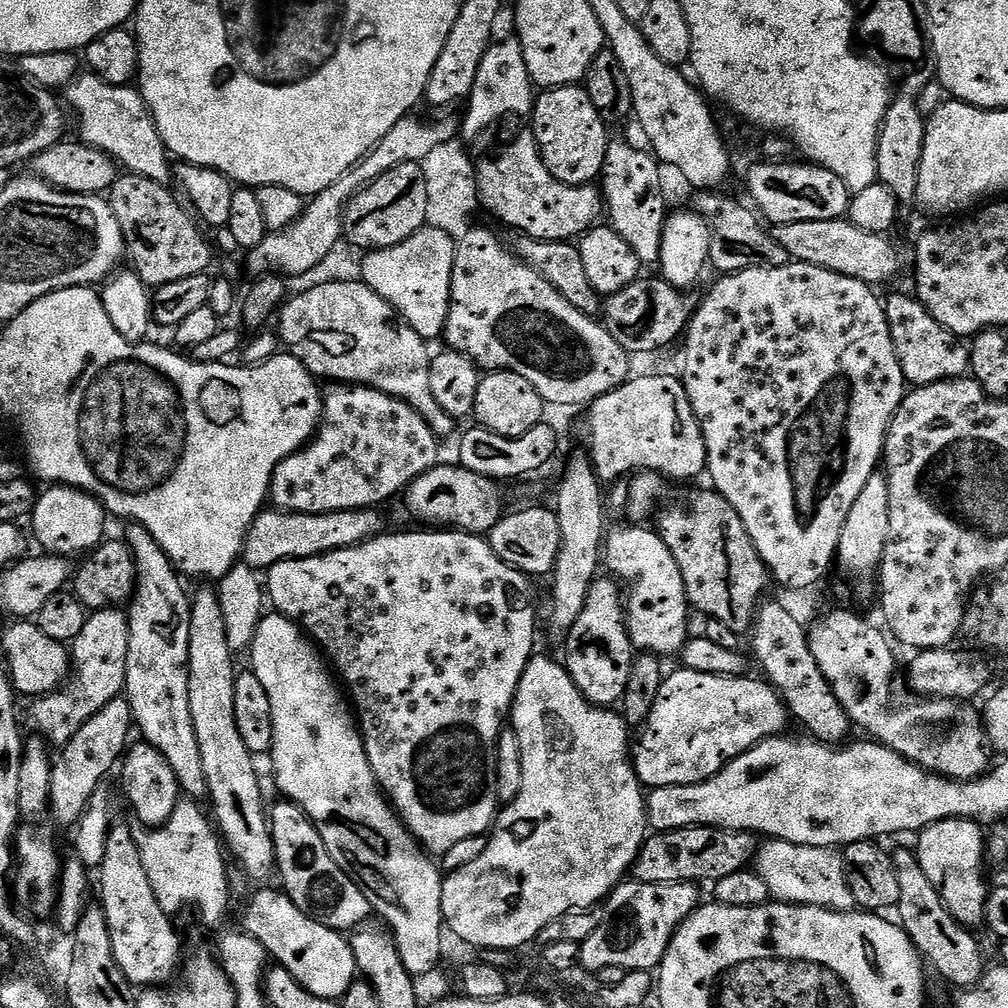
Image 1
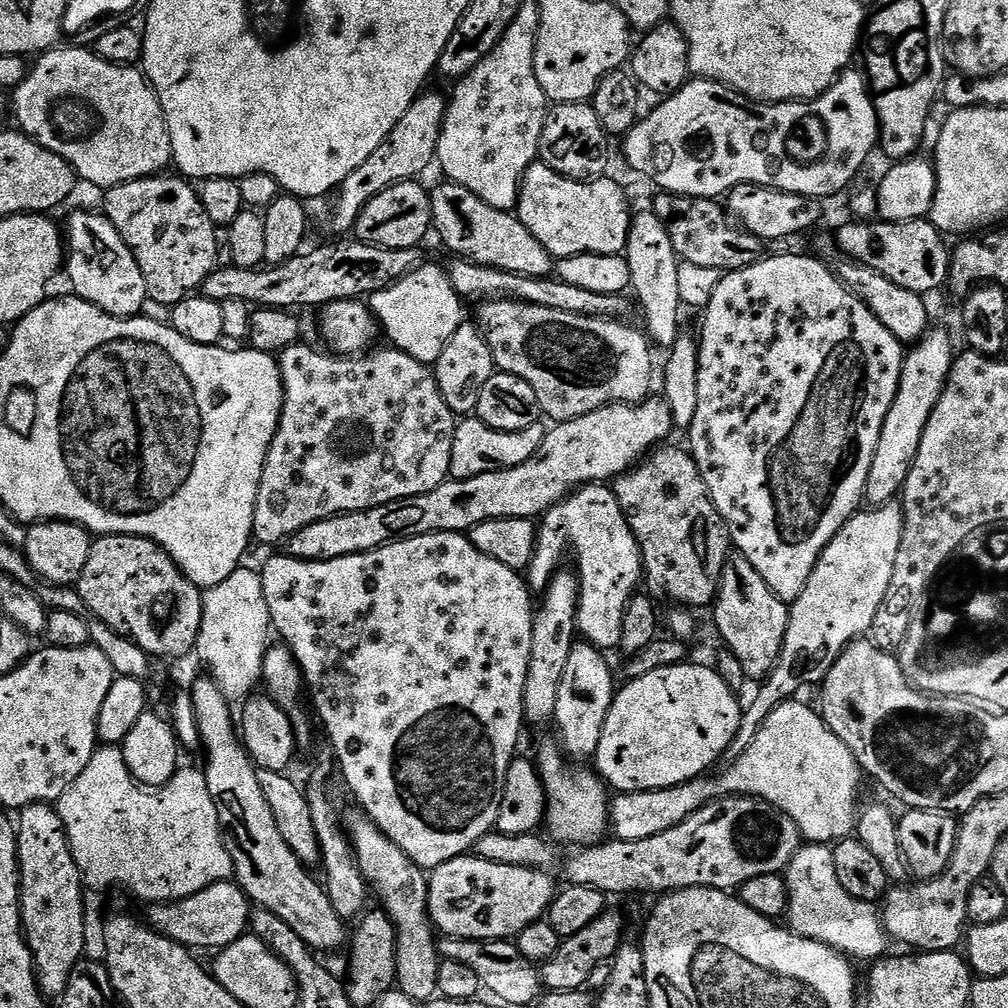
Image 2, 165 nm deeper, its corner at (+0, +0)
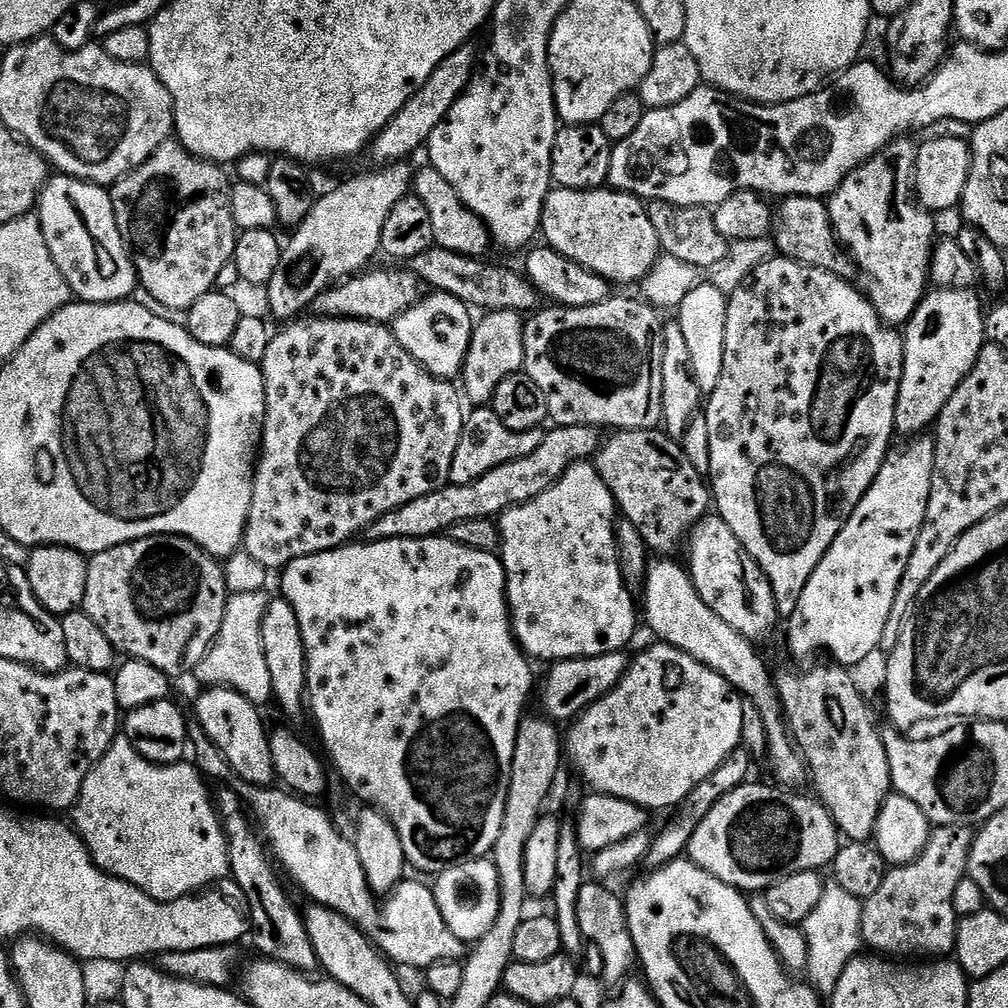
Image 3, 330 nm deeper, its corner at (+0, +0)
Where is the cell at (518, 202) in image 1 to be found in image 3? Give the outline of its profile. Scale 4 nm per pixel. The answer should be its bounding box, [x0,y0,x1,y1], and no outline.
[540,186,662,286]

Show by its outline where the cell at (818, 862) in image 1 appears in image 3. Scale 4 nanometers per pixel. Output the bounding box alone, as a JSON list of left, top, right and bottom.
[802,882,863,997]

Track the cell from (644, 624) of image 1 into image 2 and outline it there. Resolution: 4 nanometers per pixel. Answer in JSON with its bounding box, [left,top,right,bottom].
[526,483,644,649]

